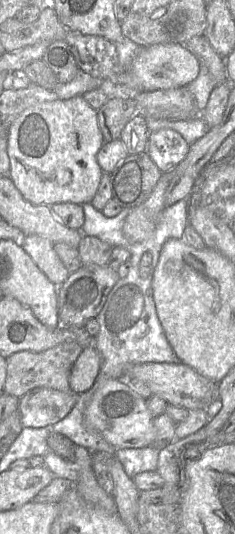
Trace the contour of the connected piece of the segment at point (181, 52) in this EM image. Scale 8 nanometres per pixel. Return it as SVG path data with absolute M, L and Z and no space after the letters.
M157 44L144 47L140 51L130 65L130 70L125 73L122 85L139 91L185 87L198 77L199 71L198 59L183 44Z

